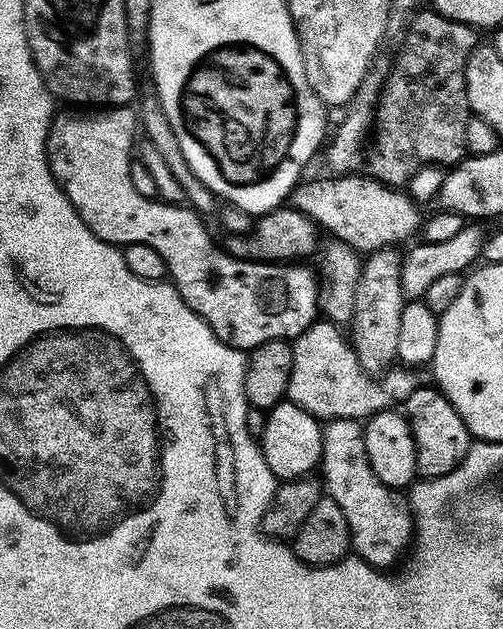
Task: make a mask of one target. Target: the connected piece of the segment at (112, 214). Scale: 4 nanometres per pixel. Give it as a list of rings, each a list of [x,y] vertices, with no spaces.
[[[99,106],[94,110],[67,110],[71,112],[60,111],[58,115],[51,121],[51,129],[47,135],[47,161],[49,162],[49,170],[53,174],[53,178],[61,186],[61,190],[69,198],[69,202],[77,210],[77,214],[81,218],[81,222],[85,222],[85,226],[89,226],[89,230],[93,234],[97,234],[97,238],[101,238],[106,244],[116,246],[126,246],[128,244],[140,244],[141,246],[152,247],[164,259],[167,264],[167,273],[170,283],[175,285],[179,291],[181,299],[187,303],[191,309],[196,312],[213,330],[213,334],[217,334],[217,338],[221,342],[228,344],[230,348],[240,350],[250,350],[261,346],[261,342],[269,342],[270,340],[286,340],[294,341],[296,336],[301,335],[310,324],[314,324],[321,312],[321,280],[311,268],[306,268],[303,262],[276,262],[264,263],[261,260],[239,260],[226,251],[223,246],[211,237],[209,229],[203,225],[204,217],[196,212],[190,206],[180,206],[170,202],[164,202],[159,198],[152,198],[145,194],[137,194],[137,186],[133,186],[133,178],[131,177],[131,161],[133,159],[133,148],[131,152],[131,143],[135,140],[135,132],[137,136],[137,112],[131,106]]]

